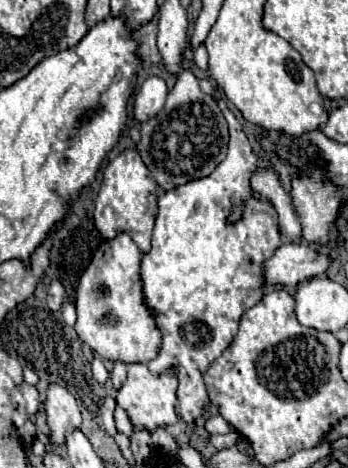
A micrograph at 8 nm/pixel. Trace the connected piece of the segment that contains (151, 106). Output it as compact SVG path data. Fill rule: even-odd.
M159 76L147 78L135 94L133 114L139 122L147 122L161 112L161 106L165 106L165 80Z

